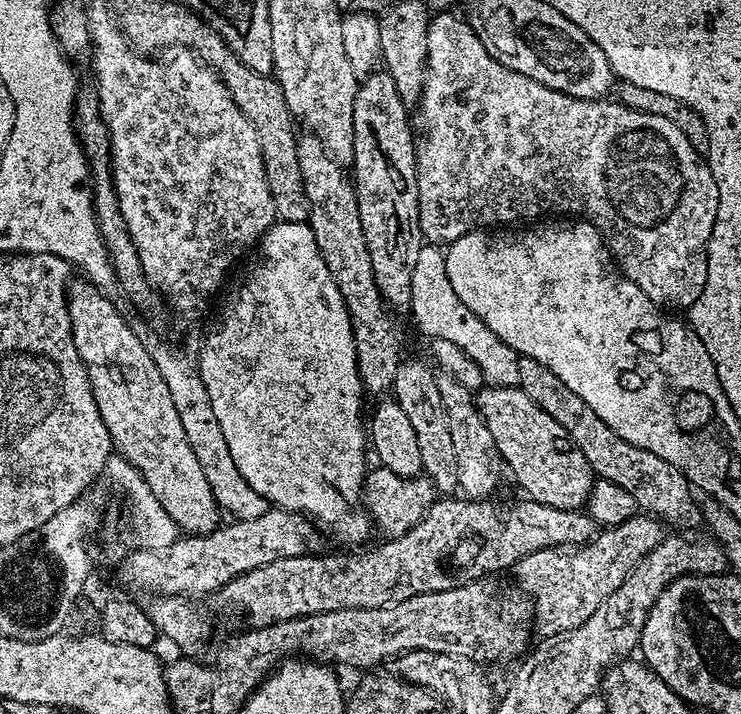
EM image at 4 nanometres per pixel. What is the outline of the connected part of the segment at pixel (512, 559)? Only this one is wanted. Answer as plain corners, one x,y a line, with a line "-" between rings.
436,498
433,499
432,505
428,507
427,514
414,525
410,530
406,530
406,534
395,538
385,539
384,544
377,546
373,552
364,552
361,556
316,556
317,554
309,554
306,556
291,556
290,558
278,558
269,564
258,566
254,570
244,572
240,576
234,577
226,586
219,588
214,594
214,601
220,608
225,608
226,611
232,612
237,608
244,615
244,620
249,629
255,630
265,628
271,624
277,624
283,620
293,620
299,616
313,616
319,612
329,612
330,610
346,610
347,608
387,608
389,604
397,604
398,602
406,602
406,598
414,598
418,594
426,594
427,592
441,592
442,590
450,590
456,588
459,584
464,584
470,580
477,580
480,577
487,577
489,574
504,570
510,570
522,558
526,558
526,554
534,554
534,550
546,550
547,548
562,548
567,549
569,546
579,546
588,543
593,539
594,521
587,511
573,510
570,508
555,508
554,506
546,506
539,504
536,500
527,498
521,499
521,504
516,504
509,510
505,516
496,516
494,509
484,500
470,500
467,498
459,498
460,500
448,500
452,498

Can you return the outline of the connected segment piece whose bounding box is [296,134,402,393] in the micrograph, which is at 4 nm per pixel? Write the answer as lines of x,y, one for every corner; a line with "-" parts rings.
311,134
301,135
296,141
296,149
298,170
302,170
302,182
306,186
308,199
306,223
312,227
314,242
318,242
318,250
326,262
326,270
330,270
344,299
354,334
356,365
360,371
363,391
387,393
391,389
392,379
395,378
396,367
402,361
400,340
396,337
393,313
380,297
374,270
370,266
370,250
366,250
366,238
362,234
362,222
358,218
356,189
345,165
339,164
325,150
318,137

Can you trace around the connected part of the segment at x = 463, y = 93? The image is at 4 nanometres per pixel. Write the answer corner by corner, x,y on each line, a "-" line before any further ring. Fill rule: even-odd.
451,11
438,12
431,17
429,22
429,30
426,34
426,54
428,55
428,69
424,75
424,89
420,95
418,111
420,111
420,120
424,123
424,137
419,137
418,147
416,150
416,181
418,182
418,222
420,223
420,234
425,241
431,242
437,246
443,245
445,242
451,242
462,238
462,234
474,232
483,229
485,226
492,226
495,220
520,220
516,222
524,222
528,216
528,208
545,208
548,212
572,212
573,217
587,220
597,230
602,233
604,243
609,252
612,253
615,263
618,265
619,271
623,272
625,278
630,282
634,282
634,286
638,286
638,290
642,290
642,294
646,294
646,298
650,298
653,304
664,310
672,310
668,308
681,308
687,310
691,308
692,303
698,299
704,289
704,284
708,280
706,276
706,266
708,265
708,239
714,230
714,218
718,210
718,186
714,182
714,174
709,170
705,157
694,150
694,146
690,146
690,142
686,142
686,134
682,134
682,130
678,130
678,126
674,126
674,122
666,122
666,118
658,118
658,114
642,114
638,110
630,110
626,106
622,106
618,102
613,102
608,98
599,100
583,100
582,98
574,98
562,94
558,90
550,90
550,86
542,86
542,82
534,82
534,78
526,78
526,74
518,74
514,70
510,70
506,66
502,66
502,62
498,62
488,53
486,46
482,46
482,42
478,38
478,34
474,34
474,30
468,25
467,19
452,16

